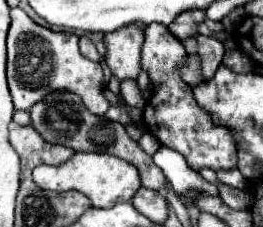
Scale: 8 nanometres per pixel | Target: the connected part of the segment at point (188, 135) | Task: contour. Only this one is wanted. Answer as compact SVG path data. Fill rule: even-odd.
M148 24L144 30L144 44L142 44L142 70L154 82L154 92L144 108L142 120L146 130L162 144L176 152L180 152L188 166L196 172L202 168L218 170L232 170L238 164L238 148L234 136L224 126L214 124L210 114L202 110L194 102L192 88L182 80L180 72L186 66L186 50L184 44L162 24Z

